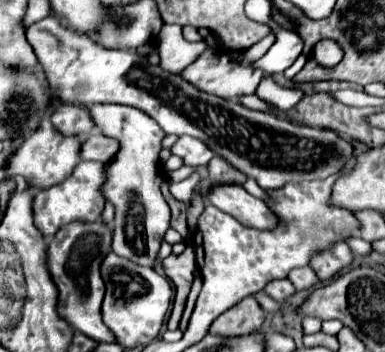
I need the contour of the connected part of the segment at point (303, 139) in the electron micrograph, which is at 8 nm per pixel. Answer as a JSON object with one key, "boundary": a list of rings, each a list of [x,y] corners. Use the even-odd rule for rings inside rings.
{"boundary":[[[46,17],[26,29],[26,39],[32,45],[38,63],[44,69],[46,81],[52,89],[52,93],[58,97],[58,101],[64,103],[120,103],[130,105],[146,115],[150,115],[160,129],[166,135],[190,135],[206,143],[218,157],[228,161],[234,169],[244,173],[246,177],[252,177],[264,191],[282,189],[288,183],[308,183],[316,179],[326,179],[330,175],[336,175],[344,169],[348,161],[352,161],[354,147],[348,139],[336,135],[330,129],[314,129],[306,125],[296,125],[288,119],[278,119],[266,111],[254,111],[240,103],[232,103],[232,99],[222,99],[210,93],[204,93],[196,89],[192,83],[182,79],[176,73],[168,73],[160,69],[158,65],[150,65],[144,55],[132,53],[132,51],[112,51],[112,49],[100,49],[94,41],[88,41],[88,37],[80,33],[70,33],[70,29],[64,29],[54,17]]]}

